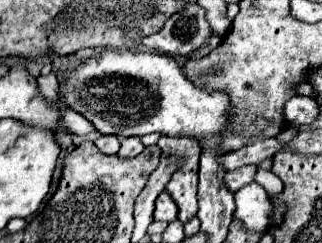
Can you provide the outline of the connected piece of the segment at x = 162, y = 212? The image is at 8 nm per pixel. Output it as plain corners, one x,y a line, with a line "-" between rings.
160,192
156,198
156,210
154,210
154,220
164,220
164,222
174,222
178,218
178,206
172,202
172,198
166,192

